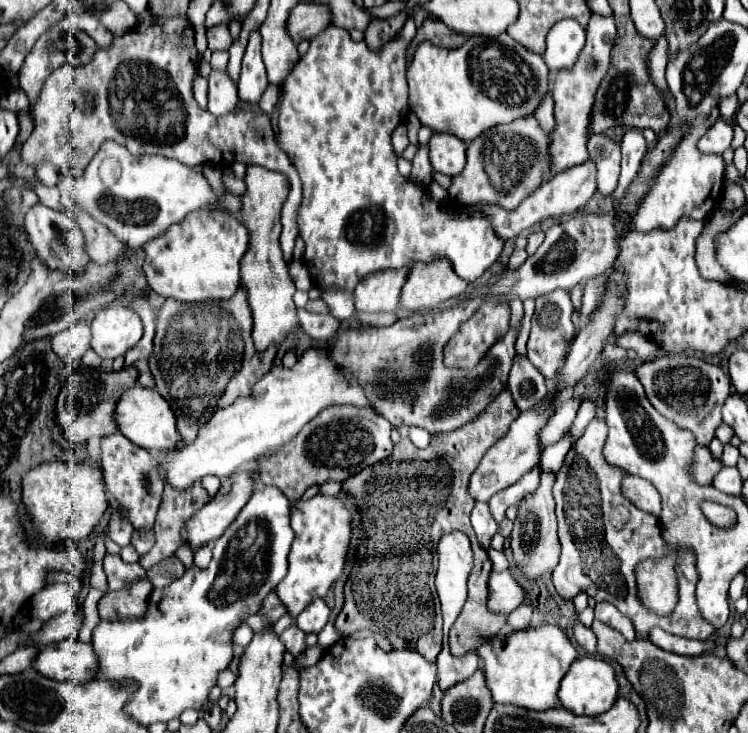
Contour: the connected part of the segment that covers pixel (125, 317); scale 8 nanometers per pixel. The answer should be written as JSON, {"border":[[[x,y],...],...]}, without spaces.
{"border":[[[108,306],[100,310],[92,322],[92,350],[104,358],[114,360],[124,356],[142,338],[142,320],[126,306]]]}

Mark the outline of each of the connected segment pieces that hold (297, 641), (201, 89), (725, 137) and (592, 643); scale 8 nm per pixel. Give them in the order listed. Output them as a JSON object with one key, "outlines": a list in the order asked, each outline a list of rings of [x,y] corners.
{"outlines":[[[[296,624],[288,626],[288,628],[280,634],[280,642],[284,644],[284,648],[286,648],[292,656],[298,656],[298,654],[302,654],[302,652],[306,650],[304,638],[306,638],[306,634],[304,634],[300,628],[296,628]]],[[[196,76],[194,84],[192,84],[192,90],[194,90],[194,98],[196,98],[200,108],[206,110],[208,104],[208,79]]],[[[718,118],[716,124],[712,124],[712,128],[698,140],[698,150],[704,154],[722,154],[726,148],[730,148],[732,134],[732,124]]],[[[574,620],[574,638],[578,640],[578,644],[590,652],[596,654],[596,634],[592,632],[592,628],[584,626],[580,620]]]]}

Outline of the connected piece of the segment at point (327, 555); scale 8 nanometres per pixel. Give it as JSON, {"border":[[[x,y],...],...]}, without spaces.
{"border":[[[316,494],[310,500],[298,500],[292,508],[292,528],[296,532],[292,550],[288,554],[288,574],[282,578],[282,582],[276,588],[278,600],[286,606],[286,614],[290,614],[292,618],[296,618],[302,608],[306,608],[306,604],[310,604],[310,600],[314,598],[324,598],[328,594],[328,590],[332,588],[332,584],[338,580],[338,576],[342,574],[344,562],[346,562],[346,550],[348,550],[348,542],[350,542],[350,520],[352,520],[354,512],[350,506],[346,506],[346,502],[338,496],[330,498],[330,496],[322,496]]]}

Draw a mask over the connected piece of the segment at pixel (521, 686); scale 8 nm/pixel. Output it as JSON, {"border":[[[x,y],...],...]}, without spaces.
{"border":[[[552,624],[512,632],[510,636],[494,636],[478,646],[478,656],[484,660],[484,672],[494,702],[514,704],[528,710],[548,710],[558,706],[558,688],[570,664],[578,658],[576,648],[566,634]]]}

